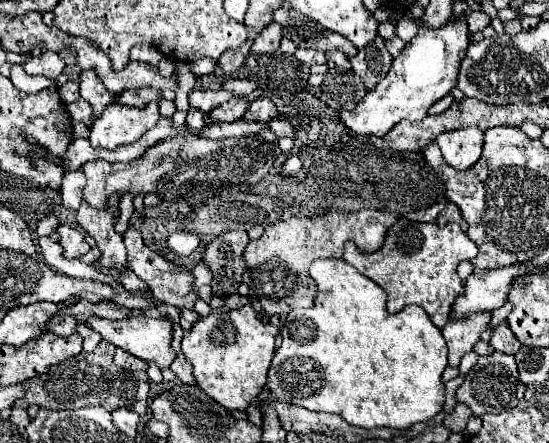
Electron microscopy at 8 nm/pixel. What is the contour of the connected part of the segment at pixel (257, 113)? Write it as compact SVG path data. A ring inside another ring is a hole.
M261 97L261 99L251 101L247 113L243 115L245 121L271 121L275 117L277 117L277 107L267 97Z

